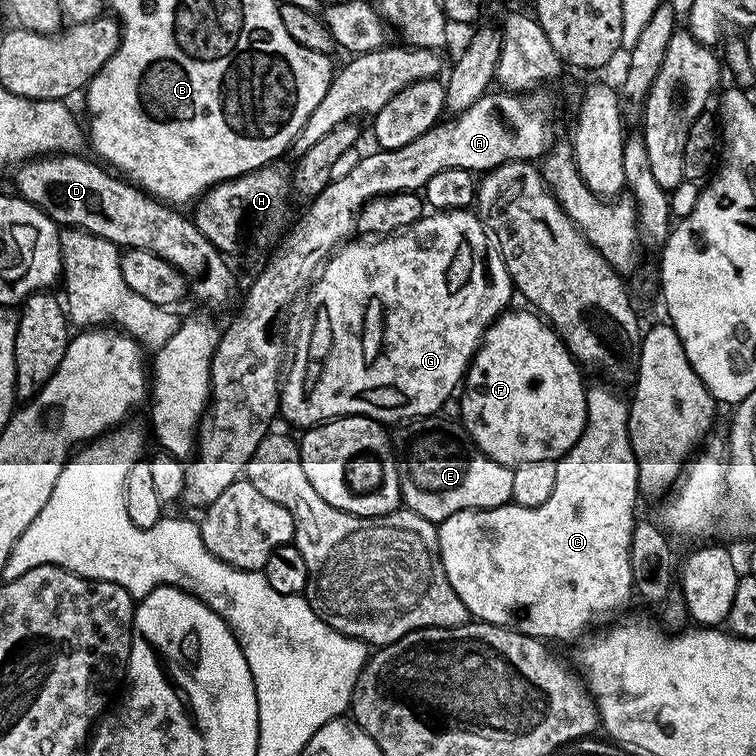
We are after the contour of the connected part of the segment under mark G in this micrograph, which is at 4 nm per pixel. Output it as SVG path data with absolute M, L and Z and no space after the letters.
M466 208L449 212L432 210L409 228L403 228L402 231L394 232L390 236L376 238L371 242L360 238L355 242L345 243L328 257L318 273L318 278L313 279L306 293L308 313L301 318L300 325L296 328L296 349L293 352L291 349L290 363L282 380L279 415L285 416L290 423L297 424L300 430L307 430L323 424L326 420L335 420L338 416L369 416L371 420L381 422L407 422L439 413L443 409L440 407L451 398L452 391L454 396L461 387L464 373L467 372L472 357L484 338L484 331L511 305L508 303L511 302L512 296L514 297L512 279L506 270L504 259L500 257L500 249L496 247L479 215Z

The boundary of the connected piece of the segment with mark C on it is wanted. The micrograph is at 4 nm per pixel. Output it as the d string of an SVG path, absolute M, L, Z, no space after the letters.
M604 382L599 383L594 385L593 388L591 385L585 391L586 422L584 423L584 432L578 438L576 445L565 456L560 457L556 461L558 483L554 485L554 490L551 492L550 498L546 498L546 502L542 502L542 506L527 508L526 506L518 506L509 502L497 508L455 512L454 514L450 514L450 518L446 518L438 525L436 533L438 534L438 546L440 547L442 566L446 570L446 578L450 582L454 594L458 594L458 598L462 598L469 617L486 624L497 624L503 628L514 628L517 632L524 632L528 636L543 638L548 642L553 642L552 640L576 639L576 641L579 641L585 635L583 632L591 624L600 624L603 620L608 619L608 621L611 621L617 614L623 613L627 609L624 607L631 600L634 600L630 564L630 536L638 519L638 513L636 513L636 491L640 488L641 461L637 457L634 447L634 436L630 431L630 404L627 404L616 393L619 391L615 387L609 386Z

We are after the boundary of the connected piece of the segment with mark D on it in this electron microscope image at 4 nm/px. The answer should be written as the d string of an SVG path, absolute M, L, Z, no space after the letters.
M53 154L26 160L15 169L15 191L20 199L38 206L38 210L46 213L57 226L81 228L98 238L106 238L121 250L137 248L161 256L180 270L188 282L191 295L196 295L202 303L212 308L226 307L236 292L236 276L231 266L224 261L227 260L225 253L218 251L202 234L202 230L198 230L195 219L188 217L187 220L180 213L183 211L157 200L155 196L149 196L143 188L113 174L95 159L92 160L87 160L84 154Z

